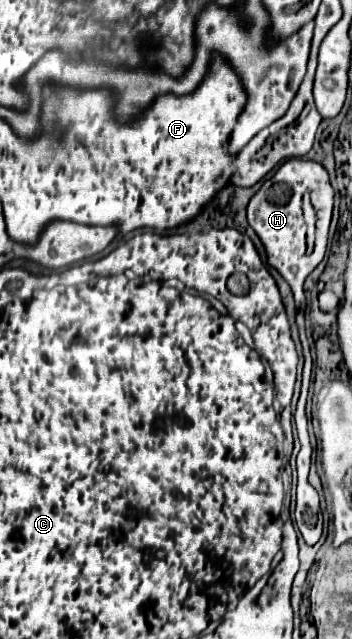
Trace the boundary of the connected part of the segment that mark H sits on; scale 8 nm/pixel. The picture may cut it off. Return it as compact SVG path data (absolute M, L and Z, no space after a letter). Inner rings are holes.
M291 158L269 180L263 182L261 190L251 198L247 206L249 224L257 232L257 236L261 238L267 250L267 264L273 266L289 282L295 294L297 326L301 332L301 340L307 340L305 338L307 300L303 294L303 280L319 266L319 262L325 256L329 224L331 224L331 214L333 214L333 198L335 198L335 192L329 184L329 174L321 164L313 160ZM305 194L309 194L311 204L315 208L315 216L317 216L317 240L315 240L315 250L311 254L307 254L307 246L305 246L305 222L303 222L303 210L301 210L301 200Z

